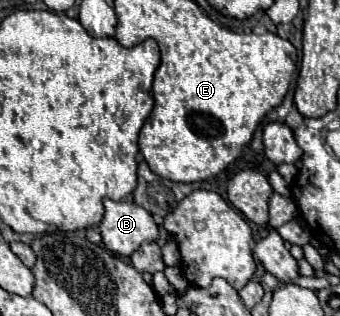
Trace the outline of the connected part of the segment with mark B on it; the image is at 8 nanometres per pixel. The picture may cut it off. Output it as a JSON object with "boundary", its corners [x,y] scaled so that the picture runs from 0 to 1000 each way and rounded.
{"boundary":[[[306,627],[306,665],[294,741],[312,785],[335,804],[382,810],[424,766],[453,766],[465,753],[465,715],[418,652],[382,633],[335,639]]]}

